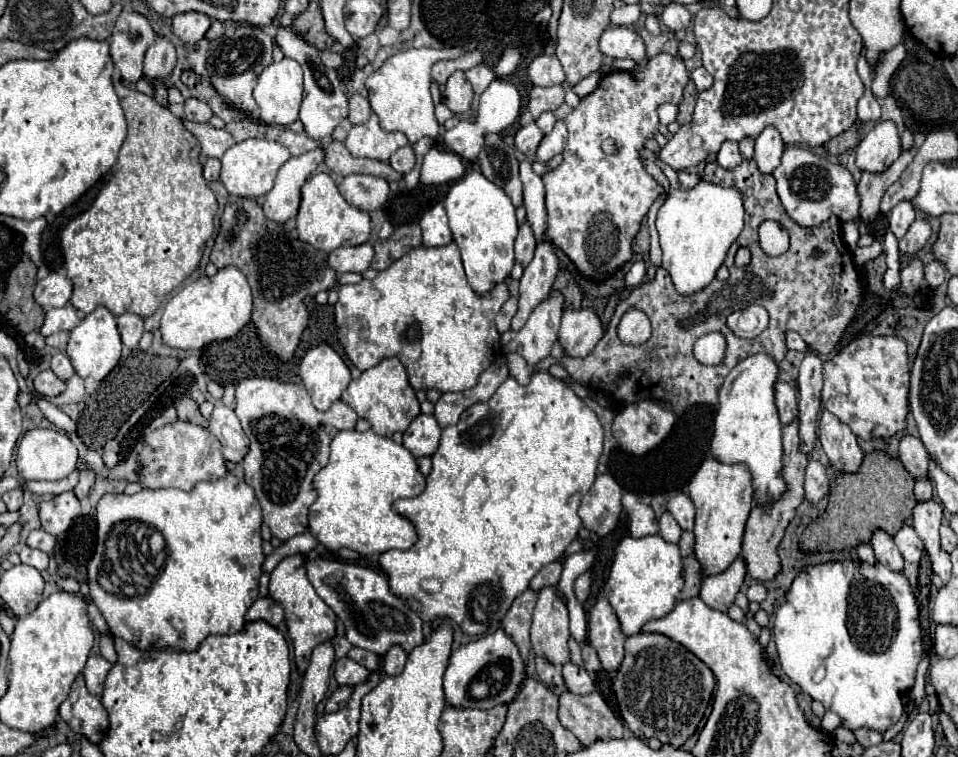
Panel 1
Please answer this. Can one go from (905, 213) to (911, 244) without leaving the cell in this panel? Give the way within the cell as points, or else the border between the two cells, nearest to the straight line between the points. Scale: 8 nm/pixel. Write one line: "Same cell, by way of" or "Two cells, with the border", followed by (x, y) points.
Two cells, with the border (898, 241), (901, 238), (903, 238), (903, 236), (905, 236), (907, 230), (909, 230), (911, 224), (913, 224), (918, 215)

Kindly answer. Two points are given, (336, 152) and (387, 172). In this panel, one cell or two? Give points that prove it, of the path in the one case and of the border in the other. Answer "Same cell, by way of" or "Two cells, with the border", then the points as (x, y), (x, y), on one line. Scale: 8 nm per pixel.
Same cell, by way of (367, 167)

